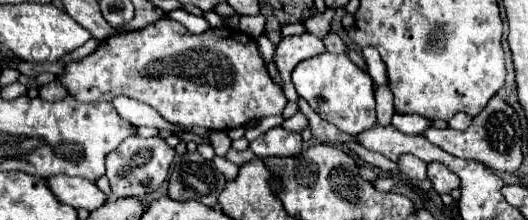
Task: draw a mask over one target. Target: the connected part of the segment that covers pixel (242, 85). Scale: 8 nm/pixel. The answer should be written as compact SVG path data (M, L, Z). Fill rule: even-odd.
M160 18L142 30L108 36L88 58L66 64L66 74L58 78L66 84L70 96L80 102L112 102L116 96L128 96L150 104L170 124L202 126L210 130L230 130L262 116L280 116L288 104L282 88L268 76L266 64L252 36L228 26L190 34L172 18Z

